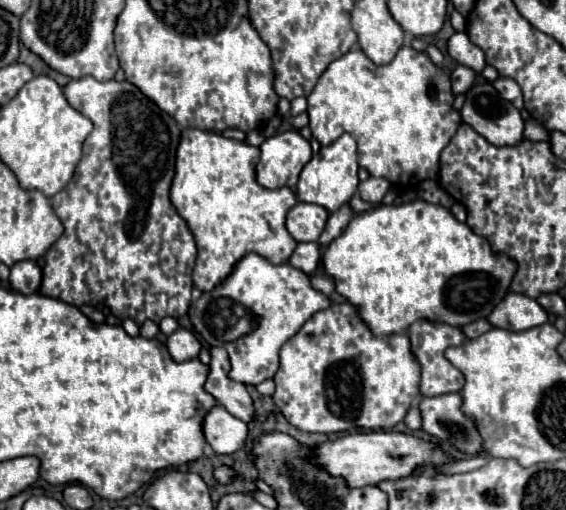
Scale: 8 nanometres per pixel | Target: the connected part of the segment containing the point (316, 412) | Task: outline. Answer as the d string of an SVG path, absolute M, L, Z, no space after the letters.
M349 302L331 304L325 310L315 312L303 328L285 342L281 348L281 366L275 374L273 402L287 418L291 426L301 432L345 432L351 428L365 430L391 430L399 424L413 400L419 396L419 364L409 350L407 334L375 336L357 316L355 306Z

